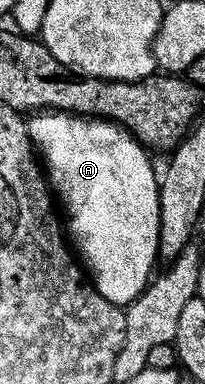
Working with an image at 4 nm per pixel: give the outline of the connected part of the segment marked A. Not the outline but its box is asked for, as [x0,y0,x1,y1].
[27,112,160,308]

